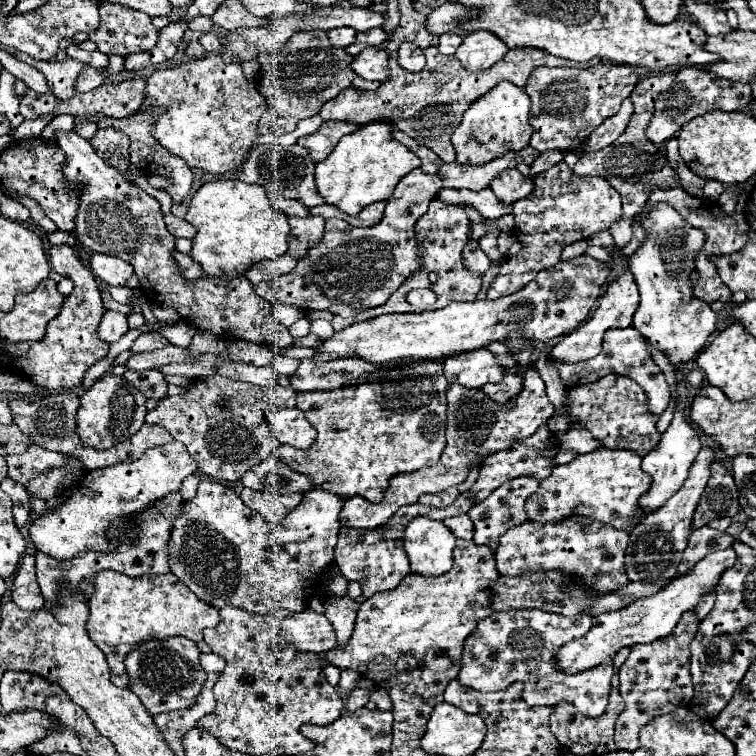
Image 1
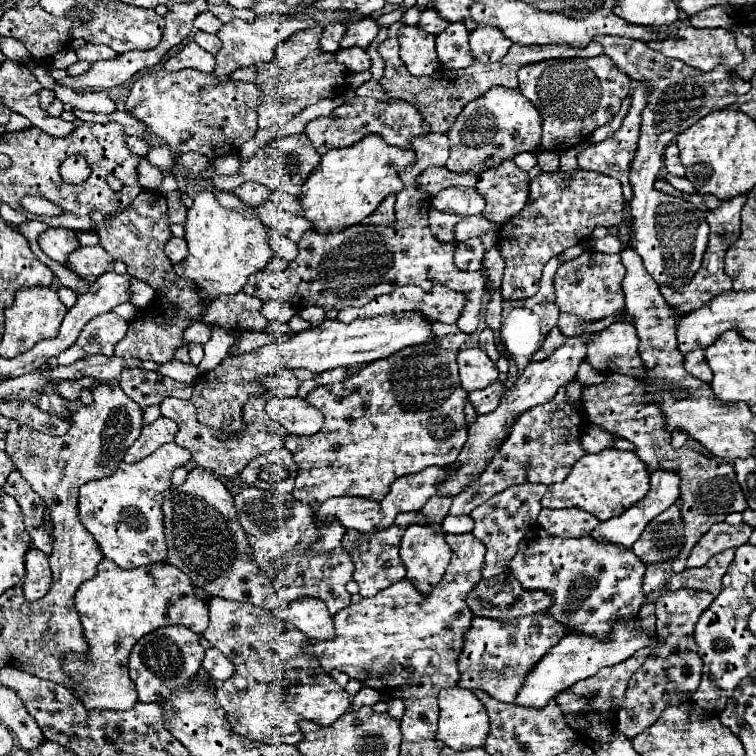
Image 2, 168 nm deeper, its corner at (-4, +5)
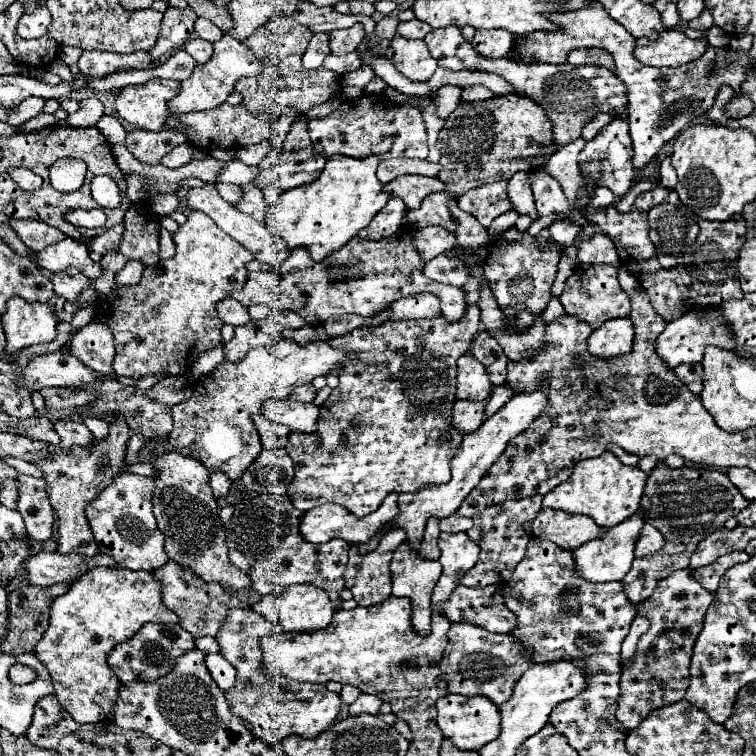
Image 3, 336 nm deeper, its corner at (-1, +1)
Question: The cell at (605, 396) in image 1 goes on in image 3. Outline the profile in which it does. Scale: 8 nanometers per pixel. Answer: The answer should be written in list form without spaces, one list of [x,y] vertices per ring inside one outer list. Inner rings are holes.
[[[659,463],[647,477],[645,493],[641,499],[641,517],[643,521],[655,525],[655,529],[667,539],[667,543],[661,553],[633,561],[633,567],[621,581],[627,599],[631,599],[633,603],[645,601],[653,593],[657,581],[665,579],[677,569],[689,567],[689,557],[695,551],[697,543],[711,535],[711,531],[721,529],[731,515],[737,515],[747,505],[749,501],[743,499],[743,495],[723,471],[697,467],[669,469],[665,463]]]

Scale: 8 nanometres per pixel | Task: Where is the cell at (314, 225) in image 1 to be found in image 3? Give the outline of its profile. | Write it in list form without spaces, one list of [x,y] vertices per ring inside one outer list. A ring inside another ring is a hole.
[[[241,185],[243,187],[243,199],[239,199],[239,203],[235,203],[235,207],[251,217],[255,217],[257,221],[265,223],[265,201],[263,201],[263,193],[261,189],[257,189],[255,185]]]

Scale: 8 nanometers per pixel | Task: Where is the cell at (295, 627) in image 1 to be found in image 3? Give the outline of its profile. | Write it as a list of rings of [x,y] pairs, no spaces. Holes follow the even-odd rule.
[[[293,585],[275,593],[281,627],[285,631],[317,631],[327,627],[335,609],[323,589]]]

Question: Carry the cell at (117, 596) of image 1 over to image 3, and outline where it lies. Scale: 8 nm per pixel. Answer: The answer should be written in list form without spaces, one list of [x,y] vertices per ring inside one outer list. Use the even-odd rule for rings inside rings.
[[[95,567],[93,571],[89,571],[75,583],[71,583],[69,591],[51,603],[51,623],[43,639],[35,647],[35,653],[51,673],[59,703],[77,723],[97,723],[113,715],[113,703],[117,701],[119,679],[107,665],[107,655],[117,643],[121,643],[123,639],[131,639],[131,635],[135,635],[149,621],[179,623],[175,613],[163,607],[161,585],[159,581],[153,579],[149,571],[131,571],[121,567],[117,569]]]

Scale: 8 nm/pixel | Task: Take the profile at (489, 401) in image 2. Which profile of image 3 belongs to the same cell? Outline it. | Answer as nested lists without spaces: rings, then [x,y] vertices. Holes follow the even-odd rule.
[[[455,401],[453,413],[451,413],[451,425],[463,433],[469,435],[471,431],[475,431],[475,427],[479,427],[483,423],[483,409],[485,403],[471,403],[471,401]]]

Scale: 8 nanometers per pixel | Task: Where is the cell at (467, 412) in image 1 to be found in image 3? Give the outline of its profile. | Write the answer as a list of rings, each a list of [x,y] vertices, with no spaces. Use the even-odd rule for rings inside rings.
[[[391,493],[387,495],[387,499],[383,501],[383,505],[365,515],[365,517],[355,517],[353,513],[349,513],[345,507],[341,505],[333,505],[333,503],[323,503],[323,505],[317,505],[315,509],[307,511],[301,519],[301,535],[311,541],[311,543],[327,543],[331,539],[343,539],[347,543],[367,543],[379,529],[383,529],[387,523],[393,521],[393,517],[399,513],[399,507],[397,507],[397,493]]]

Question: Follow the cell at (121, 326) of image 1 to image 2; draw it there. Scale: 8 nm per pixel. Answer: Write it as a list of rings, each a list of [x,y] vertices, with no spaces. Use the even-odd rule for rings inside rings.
[[[108,311],[96,315],[82,327],[76,343],[58,355],[58,365],[70,365],[78,359],[86,359],[96,353],[110,357],[114,353],[114,345],[124,339],[126,331],[128,323],[118,313]]]

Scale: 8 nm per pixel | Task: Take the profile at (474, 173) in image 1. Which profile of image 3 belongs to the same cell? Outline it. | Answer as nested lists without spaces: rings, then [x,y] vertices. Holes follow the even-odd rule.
[[[403,175],[395,181],[385,185],[385,191],[393,197],[403,199],[407,211],[417,209],[419,203],[435,191],[445,191],[445,185],[435,177],[423,177],[423,175]]]

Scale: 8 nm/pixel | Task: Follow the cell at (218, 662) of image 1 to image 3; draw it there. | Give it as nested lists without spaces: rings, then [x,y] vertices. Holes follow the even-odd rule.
[[[211,653],[205,657],[207,669],[211,671],[215,683],[219,685],[219,689],[229,691],[235,685],[235,667],[221,657],[221,653]]]

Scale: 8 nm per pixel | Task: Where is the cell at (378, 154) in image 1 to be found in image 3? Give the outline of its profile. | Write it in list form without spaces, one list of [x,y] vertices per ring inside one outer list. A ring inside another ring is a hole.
[[[329,157],[325,169],[315,181],[285,191],[279,203],[267,209],[269,229],[287,243],[287,249],[307,247],[313,261],[323,261],[353,239],[359,229],[367,227],[383,203],[389,201],[389,195],[383,191],[383,183],[375,177],[377,165],[377,157]]]

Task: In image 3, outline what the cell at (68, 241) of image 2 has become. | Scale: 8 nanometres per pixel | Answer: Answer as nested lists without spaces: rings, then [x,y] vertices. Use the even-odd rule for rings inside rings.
[[[9,219],[9,225],[17,233],[17,237],[33,251],[41,251],[67,237],[59,229],[55,229],[43,221],[37,221],[37,219]]]

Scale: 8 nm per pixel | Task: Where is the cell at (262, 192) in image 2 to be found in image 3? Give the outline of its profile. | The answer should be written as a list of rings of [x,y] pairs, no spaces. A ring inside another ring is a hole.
[[[215,183],[219,195],[227,201],[227,203],[237,203],[241,199],[241,187],[239,185],[231,185],[231,183]]]

